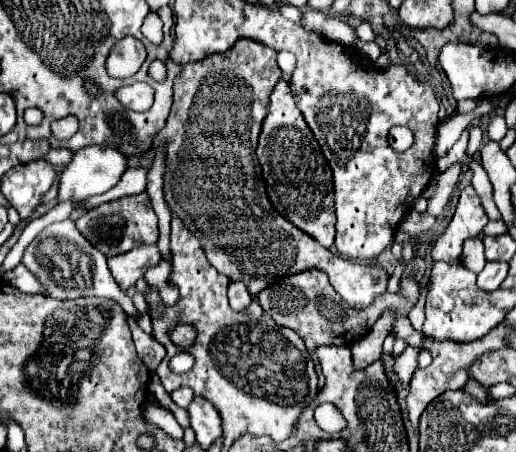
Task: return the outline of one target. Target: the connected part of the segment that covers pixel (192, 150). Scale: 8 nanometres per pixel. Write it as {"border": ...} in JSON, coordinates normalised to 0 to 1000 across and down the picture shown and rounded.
{"border":[[[461,88],[457,102],[442,115],[368,137],[353,150],[353,164],[337,181],[337,230],[326,270],[298,310],[298,327],[326,310],[318,442],[329,456],[333,473],[345,478],[388,531],[388,544],[407,571],[407,584],[426,606],[438,606],[446,619],[465,619],[484,633],[488,655],[496,655],[504,642],[531,628],[547,611],[620,593],[636,606],[647,642],[678,677],[686,677],[686,686],[709,681],[729,664],[729,655],[748,646],[748,628],[756,615],[752,602],[725,584],[678,580],[663,566],[643,562],[636,549],[616,544],[609,527],[547,482],[516,438],[516,407],[508,403],[508,381],[492,332],[500,319],[508,261],[516,261],[523,199],[543,177],[543,168],[547,159],[535,142],[535,111],[492,88]]]}

